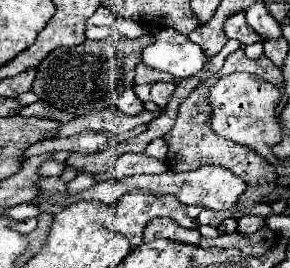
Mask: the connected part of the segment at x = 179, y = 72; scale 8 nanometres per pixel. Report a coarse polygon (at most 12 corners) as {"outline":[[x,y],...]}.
{"outline":[[176,29],[156,31],[142,63],[192,77],[208,57]]}

